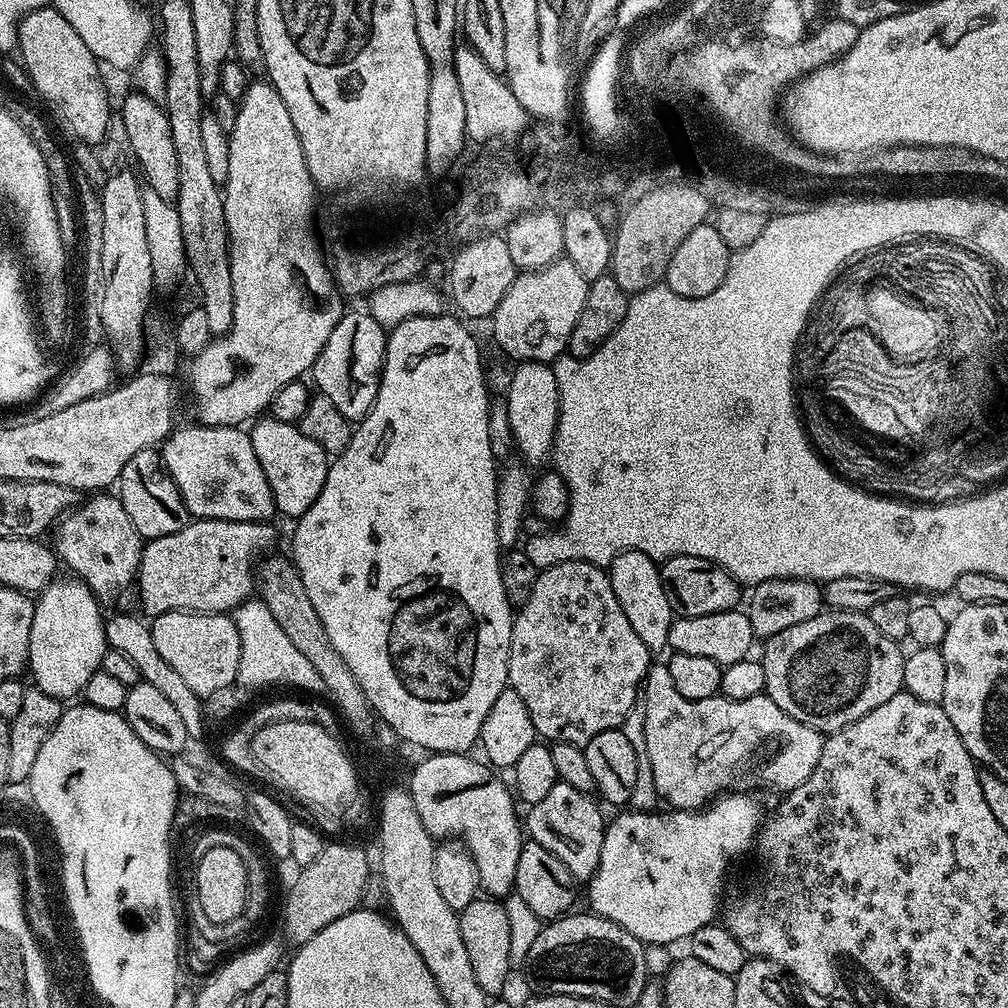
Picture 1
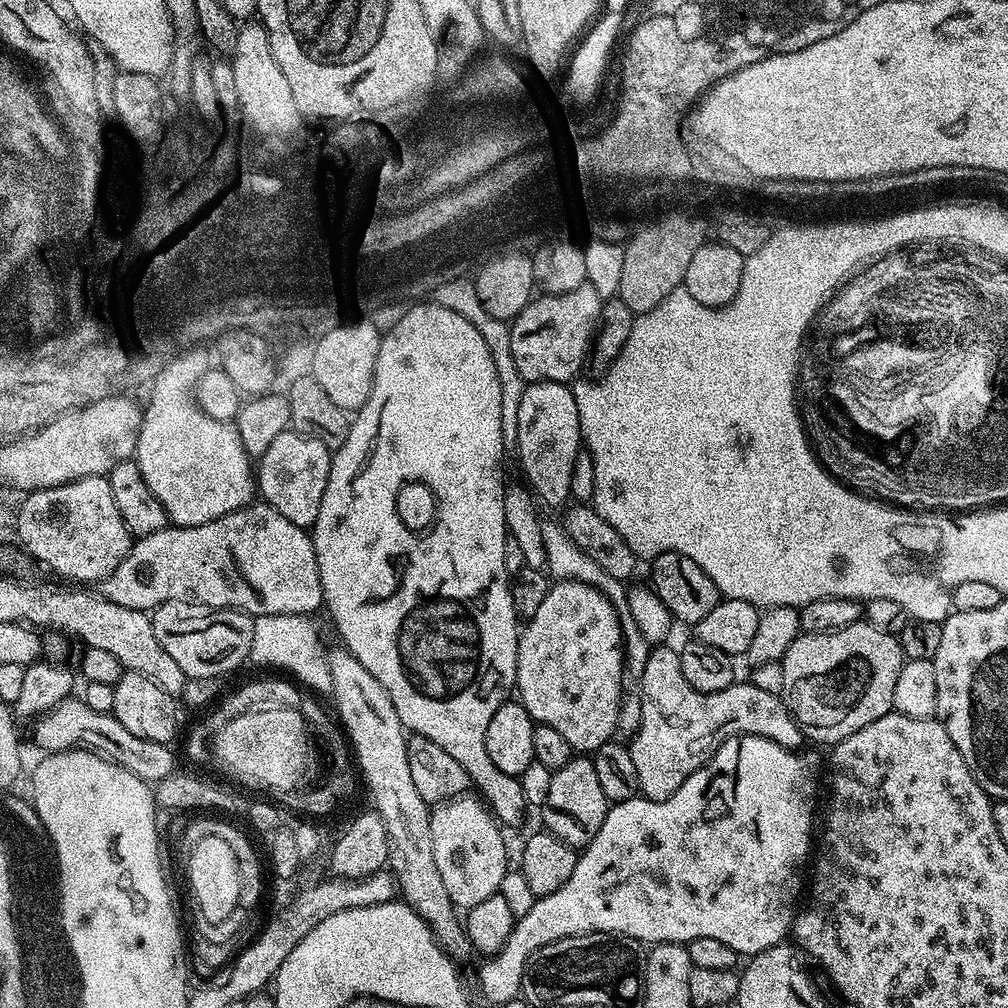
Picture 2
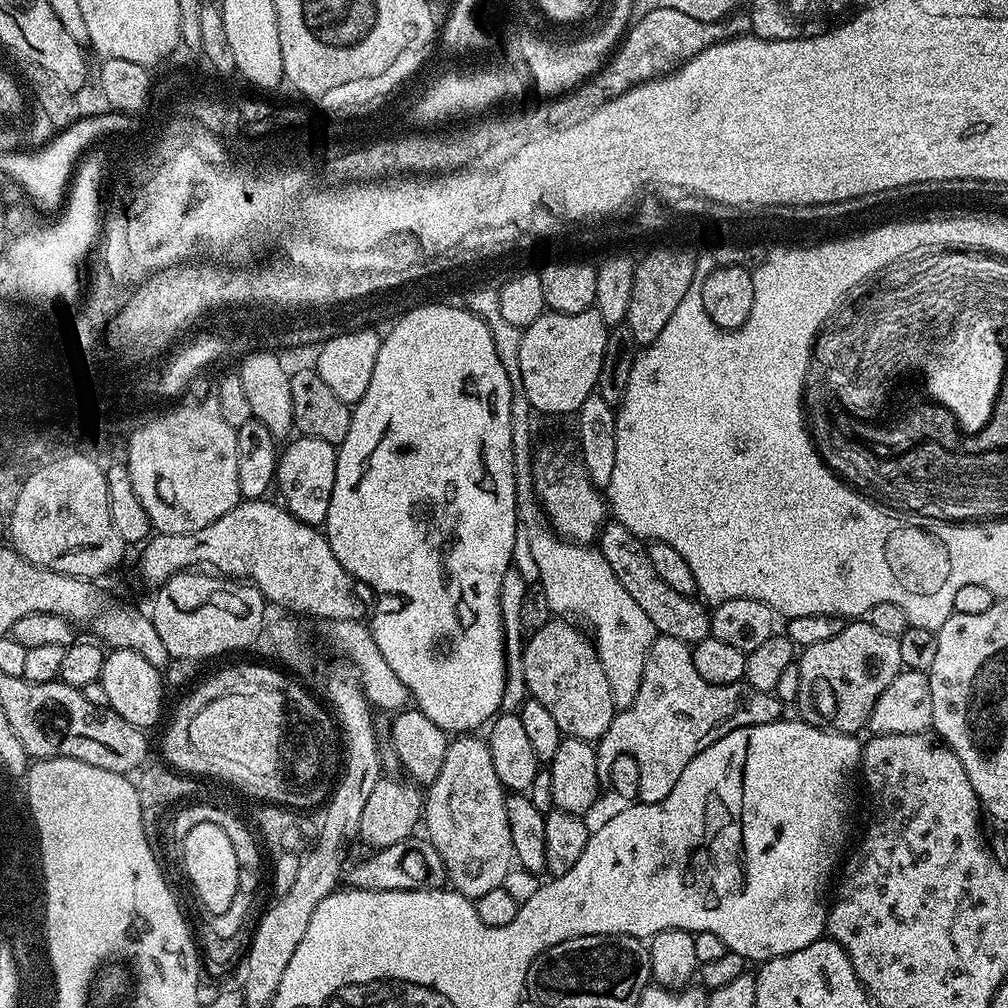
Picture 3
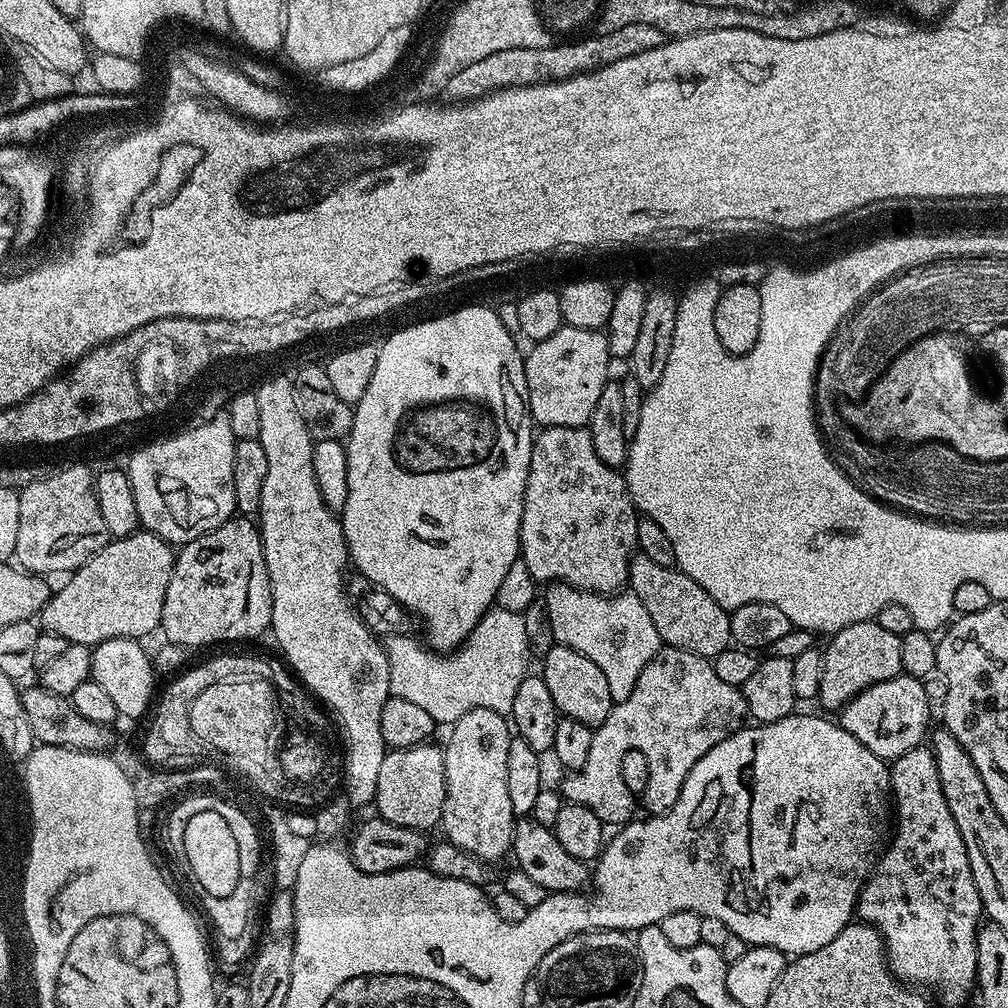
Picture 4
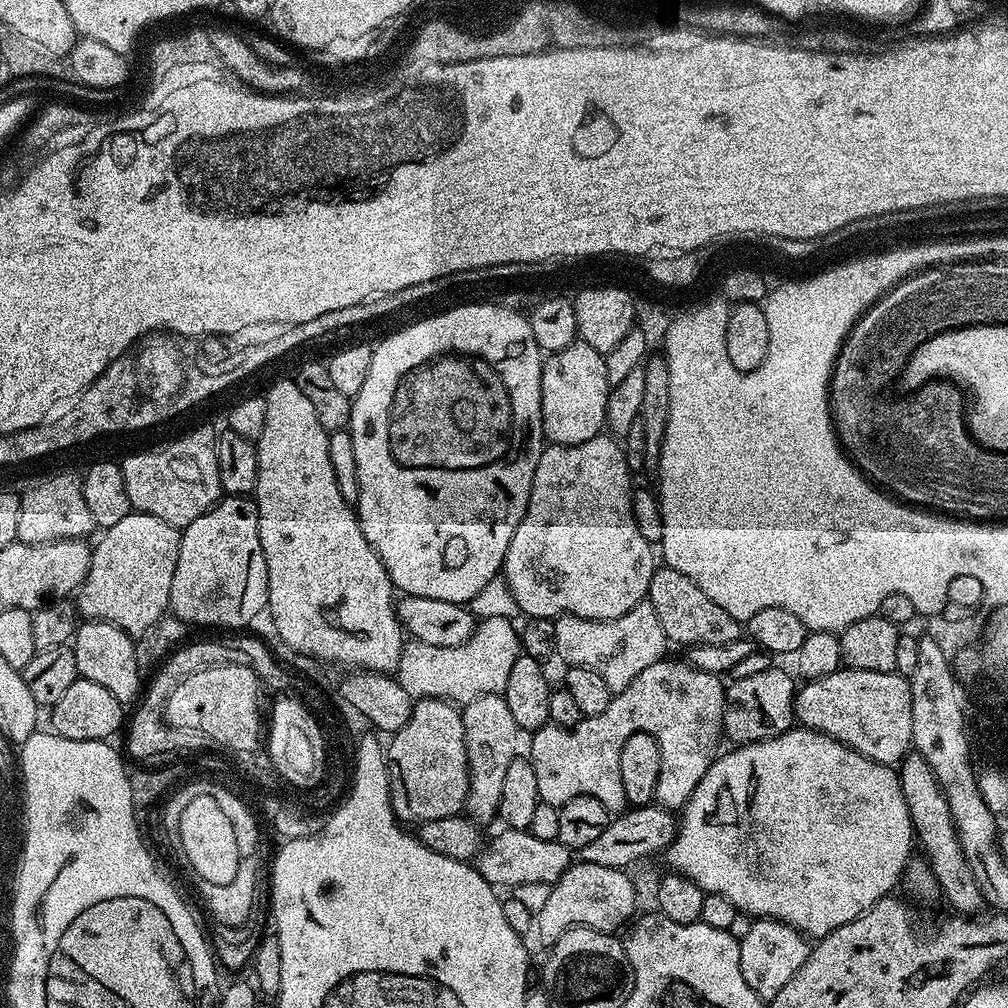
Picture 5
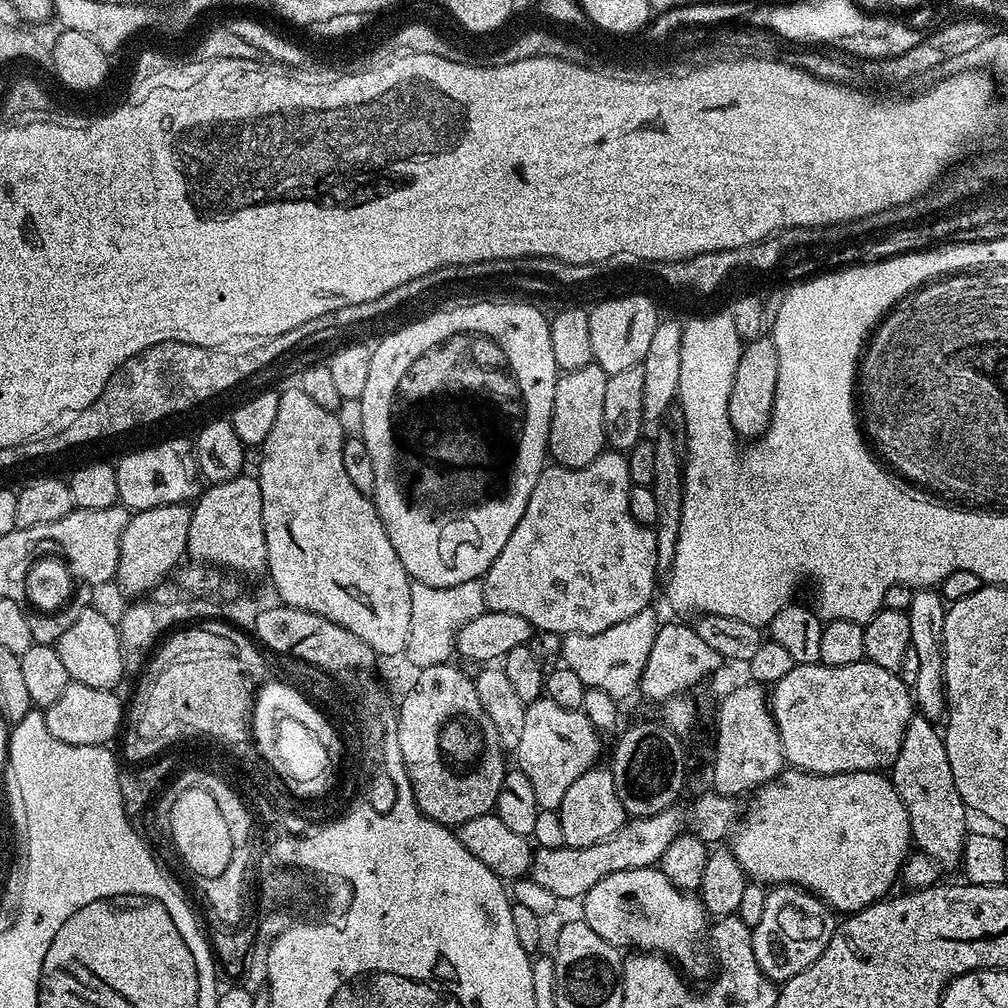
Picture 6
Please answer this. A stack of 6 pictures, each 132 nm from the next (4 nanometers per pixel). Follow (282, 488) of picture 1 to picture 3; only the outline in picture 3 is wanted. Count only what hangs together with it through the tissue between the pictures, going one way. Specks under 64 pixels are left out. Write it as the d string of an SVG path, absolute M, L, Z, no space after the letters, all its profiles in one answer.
M297 435L288 449L279 453L276 462L275 491L291 516L297 516L304 524L322 526L330 510L330 494L334 494L337 445L322 442L322 438Z

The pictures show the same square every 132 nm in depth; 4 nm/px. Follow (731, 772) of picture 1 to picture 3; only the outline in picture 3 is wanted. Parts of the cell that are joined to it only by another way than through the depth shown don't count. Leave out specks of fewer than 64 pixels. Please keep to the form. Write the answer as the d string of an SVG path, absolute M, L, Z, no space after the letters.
M657 635L656 641L650 646L650 654L646 654L646 670L642 670L642 686L638 686L638 695L628 708L621 708L612 717L606 734L601 736L596 749L596 769L601 778L610 774L610 766L614 766L614 758L629 756L638 762L640 771L639 803L661 804L674 790L674 782L686 770L686 766L706 746L718 742L726 734L739 728L762 726L781 719L782 705L771 692L754 690L747 682L718 686L706 682L706 678L698 678L698 670L694 670L694 658L689 645L678 642L678 638Z

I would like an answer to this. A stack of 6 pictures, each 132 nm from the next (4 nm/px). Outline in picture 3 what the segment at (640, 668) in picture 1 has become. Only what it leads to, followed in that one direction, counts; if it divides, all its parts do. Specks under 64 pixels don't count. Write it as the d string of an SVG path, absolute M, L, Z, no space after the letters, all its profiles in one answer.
M553 618L531 633L524 646L522 670L527 695L550 710L565 737L596 742L606 734L618 709L612 701L610 682L606 682L606 670L598 662L596 645L575 623Z

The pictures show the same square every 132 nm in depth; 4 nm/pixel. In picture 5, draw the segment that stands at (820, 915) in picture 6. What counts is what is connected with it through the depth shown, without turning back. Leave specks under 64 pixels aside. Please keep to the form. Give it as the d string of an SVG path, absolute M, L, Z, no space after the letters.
M771 918L757 919L750 926L750 934L739 942L742 978L746 978L746 986L750 986L750 990L754 990L754 994L765 1002L773 1000L778 990L782 990L782 986L786 986L786 982L798 974L810 951L809 937L789 924Z

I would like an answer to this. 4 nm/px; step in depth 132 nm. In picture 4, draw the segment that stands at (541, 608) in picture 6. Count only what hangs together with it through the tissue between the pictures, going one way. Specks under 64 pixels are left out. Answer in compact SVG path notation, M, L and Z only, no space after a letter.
M550 426L533 435L520 523L519 559L537 582L559 582L601 594L621 591L628 582L628 564L637 551L637 519L623 475L594 454L587 427Z

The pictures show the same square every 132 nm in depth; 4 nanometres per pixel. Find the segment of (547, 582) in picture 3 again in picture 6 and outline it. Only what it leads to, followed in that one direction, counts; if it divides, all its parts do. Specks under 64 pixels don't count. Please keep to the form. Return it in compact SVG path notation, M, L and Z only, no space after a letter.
M651 607L638 610L634 618L626 618L626 622L618 622L618 626L610 626L610 630L598 634L572 632L563 637L560 651L563 667L574 670L574 674L582 678L585 688L602 690L617 702L624 702L627 696L635 697L642 670L646 670L646 658L650 658L650 649L661 625L652 611Z

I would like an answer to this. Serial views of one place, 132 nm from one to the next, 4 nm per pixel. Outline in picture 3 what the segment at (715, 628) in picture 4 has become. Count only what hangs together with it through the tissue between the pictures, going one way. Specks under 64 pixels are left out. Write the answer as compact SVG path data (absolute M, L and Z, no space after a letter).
M615 522L605 523L598 537L598 550L602 558L606 558L610 570L614 570L614 575L618 582L622 582L630 598L634 598L634 602L638 602L638 606L642 606L643 612L650 617L650 622L654 622L659 635L678 638L678 642L689 646L702 642L710 635L712 618L709 609L696 596L678 594L676 590L666 586L666 582L658 578L658 573L650 563L645 541L630 534L626 526Z

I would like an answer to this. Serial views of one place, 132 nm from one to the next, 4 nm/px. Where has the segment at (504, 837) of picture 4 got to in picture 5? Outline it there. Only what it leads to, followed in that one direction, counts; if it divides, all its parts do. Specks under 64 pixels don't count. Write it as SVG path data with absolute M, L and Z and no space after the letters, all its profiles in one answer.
M486 694L479 696L463 705L464 737L466 738L466 754L468 755L468 802L466 812L471 819L477 822L485 822L497 815L500 811L500 799L502 798L502 782L506 779L506 769L510 762L517 759L516 736L518 729L514 717L510 714L510 706L506 706L503 695Z

